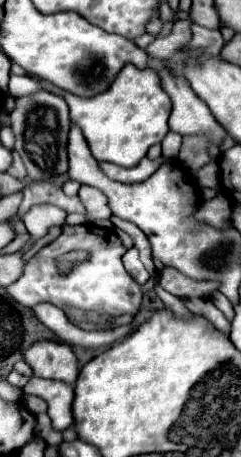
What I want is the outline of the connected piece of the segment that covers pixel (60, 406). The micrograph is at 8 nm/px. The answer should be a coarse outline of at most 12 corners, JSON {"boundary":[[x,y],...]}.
{"boundary":[[31,377],[25,395],[49,403],[55,431],[73,423],[73,387]]}

